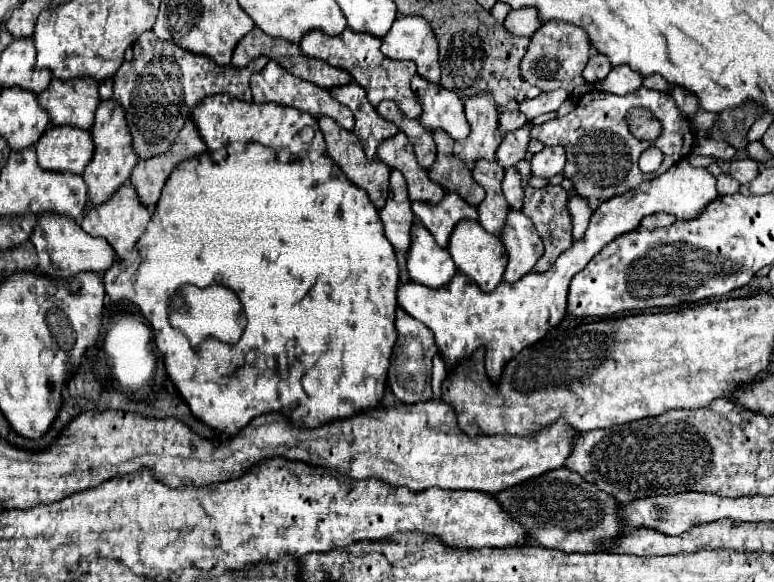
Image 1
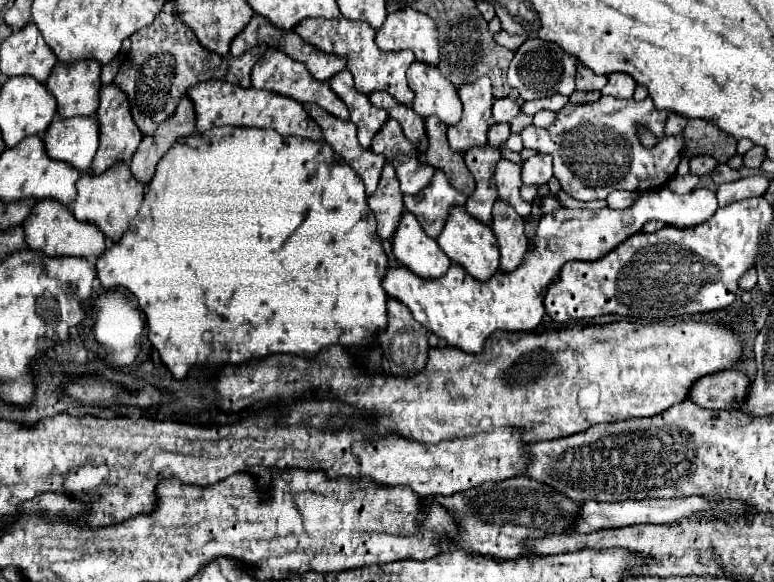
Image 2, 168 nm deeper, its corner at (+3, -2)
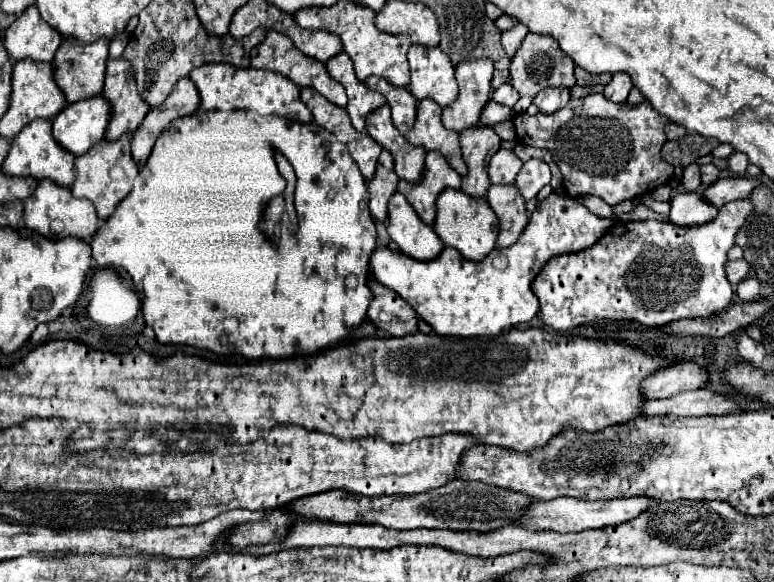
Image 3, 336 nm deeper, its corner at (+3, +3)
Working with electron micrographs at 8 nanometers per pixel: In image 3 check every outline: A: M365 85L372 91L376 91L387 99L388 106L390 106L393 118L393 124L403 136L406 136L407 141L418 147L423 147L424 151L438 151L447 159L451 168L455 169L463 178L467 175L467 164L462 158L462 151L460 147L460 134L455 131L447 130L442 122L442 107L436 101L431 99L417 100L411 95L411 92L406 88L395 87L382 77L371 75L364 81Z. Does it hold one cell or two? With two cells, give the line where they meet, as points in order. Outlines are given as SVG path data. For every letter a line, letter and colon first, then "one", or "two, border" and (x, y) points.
A: two, border (419, 101), (417, 103), (414, 125), (406, 133), (406, 136)

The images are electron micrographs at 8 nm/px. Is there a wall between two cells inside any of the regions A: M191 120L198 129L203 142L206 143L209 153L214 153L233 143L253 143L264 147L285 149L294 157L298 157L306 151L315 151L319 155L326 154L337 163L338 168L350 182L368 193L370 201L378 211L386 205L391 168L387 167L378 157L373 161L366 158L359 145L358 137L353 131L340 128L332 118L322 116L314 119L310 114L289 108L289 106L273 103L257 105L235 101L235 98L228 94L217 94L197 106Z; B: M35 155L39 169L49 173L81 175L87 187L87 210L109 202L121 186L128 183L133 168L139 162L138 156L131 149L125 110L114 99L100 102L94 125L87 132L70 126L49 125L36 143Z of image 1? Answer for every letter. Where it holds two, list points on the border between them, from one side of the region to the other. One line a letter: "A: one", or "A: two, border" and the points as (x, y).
A: two, border (317, 119), (317, 124), (324, 139), (326, 153)
B: two, border (89, 131), (90, 140), (93, 143), (93, 151), (81, 175)

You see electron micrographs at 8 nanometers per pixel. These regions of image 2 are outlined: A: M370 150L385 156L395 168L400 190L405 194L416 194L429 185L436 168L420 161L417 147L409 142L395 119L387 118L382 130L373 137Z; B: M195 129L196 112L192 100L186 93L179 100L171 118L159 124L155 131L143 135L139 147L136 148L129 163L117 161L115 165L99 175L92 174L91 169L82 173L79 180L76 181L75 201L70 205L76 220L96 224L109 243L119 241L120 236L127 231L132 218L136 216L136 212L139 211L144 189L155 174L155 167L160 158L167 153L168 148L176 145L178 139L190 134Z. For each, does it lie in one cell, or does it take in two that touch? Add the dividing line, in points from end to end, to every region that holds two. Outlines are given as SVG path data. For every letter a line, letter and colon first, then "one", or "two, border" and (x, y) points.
A: one
B: two, border (128, 163), (132, 175), (145, 185)

